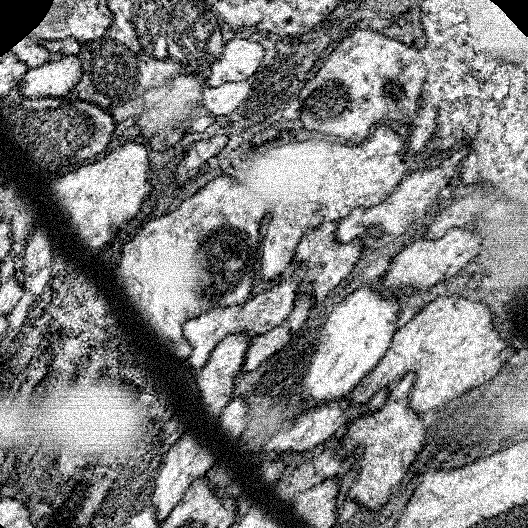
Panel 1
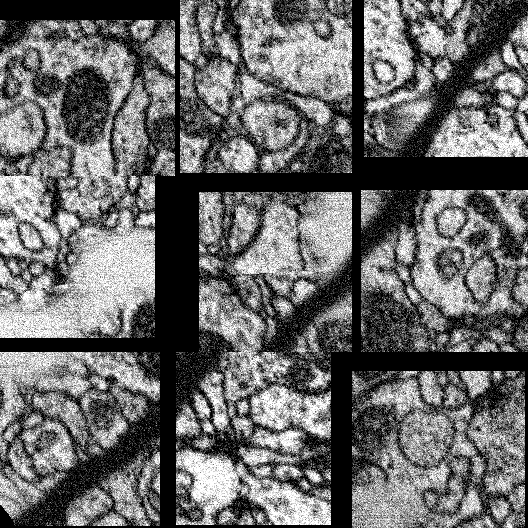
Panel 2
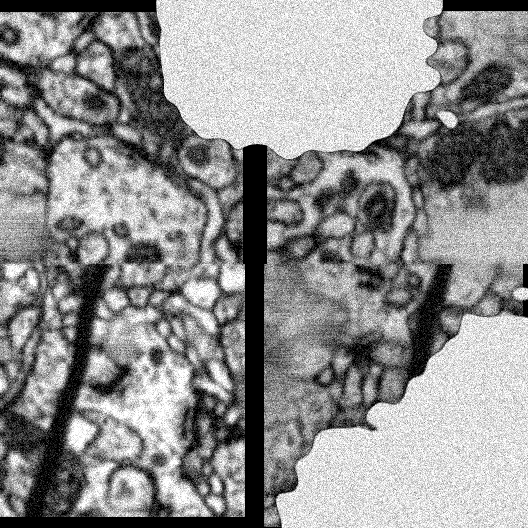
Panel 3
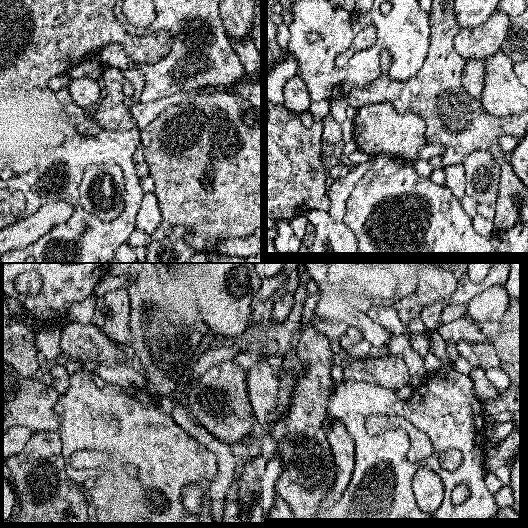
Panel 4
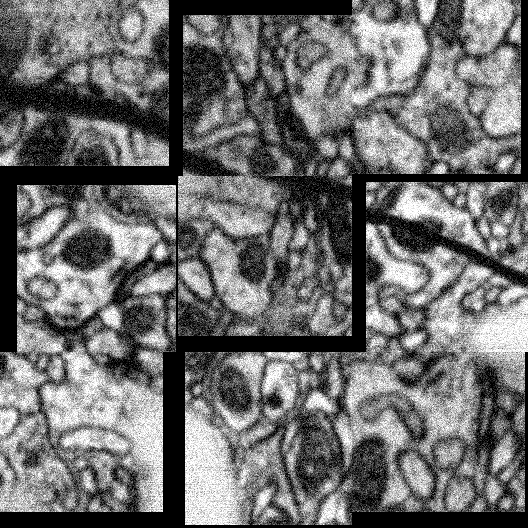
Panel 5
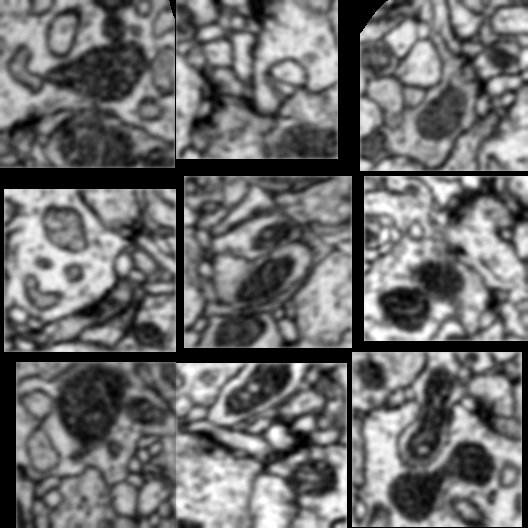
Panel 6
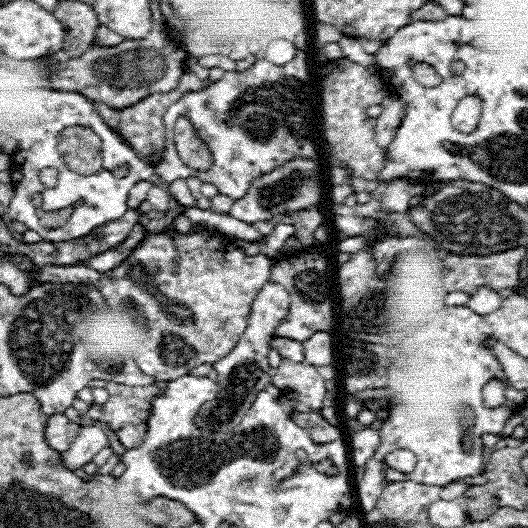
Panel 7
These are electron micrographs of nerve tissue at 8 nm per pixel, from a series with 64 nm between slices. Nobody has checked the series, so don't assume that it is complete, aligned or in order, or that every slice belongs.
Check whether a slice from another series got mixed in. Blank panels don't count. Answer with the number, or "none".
1

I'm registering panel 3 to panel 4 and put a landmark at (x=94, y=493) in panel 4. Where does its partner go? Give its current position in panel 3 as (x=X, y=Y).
(x=79, y=258)

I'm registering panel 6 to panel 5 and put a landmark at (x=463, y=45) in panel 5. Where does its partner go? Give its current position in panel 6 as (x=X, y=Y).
(x=378, y=129)

